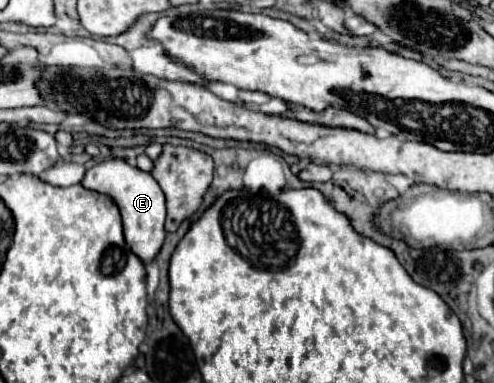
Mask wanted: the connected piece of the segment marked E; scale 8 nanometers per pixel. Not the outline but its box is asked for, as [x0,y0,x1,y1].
[82,157,166,263]

